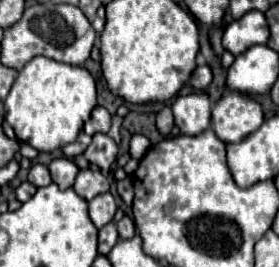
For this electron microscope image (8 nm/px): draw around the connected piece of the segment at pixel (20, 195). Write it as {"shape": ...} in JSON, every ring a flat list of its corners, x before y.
{"shape":[[22,182,22,184,16,188,16,198,18,198,20,202,26,202,26,200,30,200,30,196,34,196,36,190,38,190,38,188,36,188,34,184]]}

